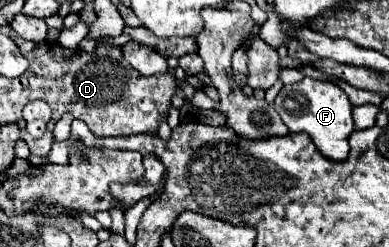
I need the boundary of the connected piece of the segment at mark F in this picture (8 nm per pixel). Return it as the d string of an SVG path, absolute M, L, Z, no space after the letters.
M305 77L299 83L293 85L283 85L275 103L277 113L281 115L283 123L289 127L289 131L305 131L327 159L343 161L349 155L349 135L355 131L353 127L353 117L351 117L351 101L347 93L329 81L317 81L311 77Z

